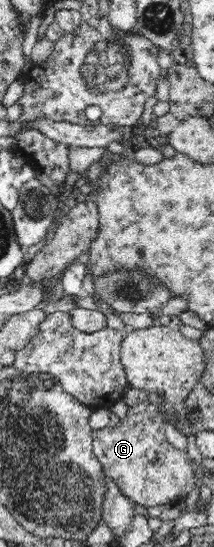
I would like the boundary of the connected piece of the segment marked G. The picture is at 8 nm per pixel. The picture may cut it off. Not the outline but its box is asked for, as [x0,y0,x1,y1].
[94,402,198,511]

